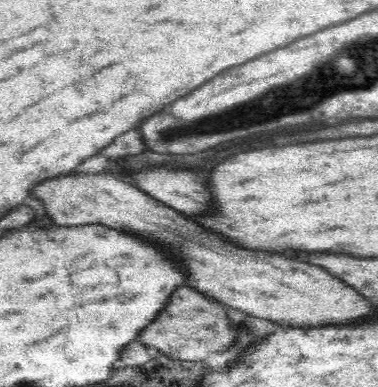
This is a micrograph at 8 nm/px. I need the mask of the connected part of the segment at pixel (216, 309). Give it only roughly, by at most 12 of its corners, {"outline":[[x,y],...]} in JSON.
{"outline":[[182,288],[137,340],[202,362],[240,334],[219,303]]}

